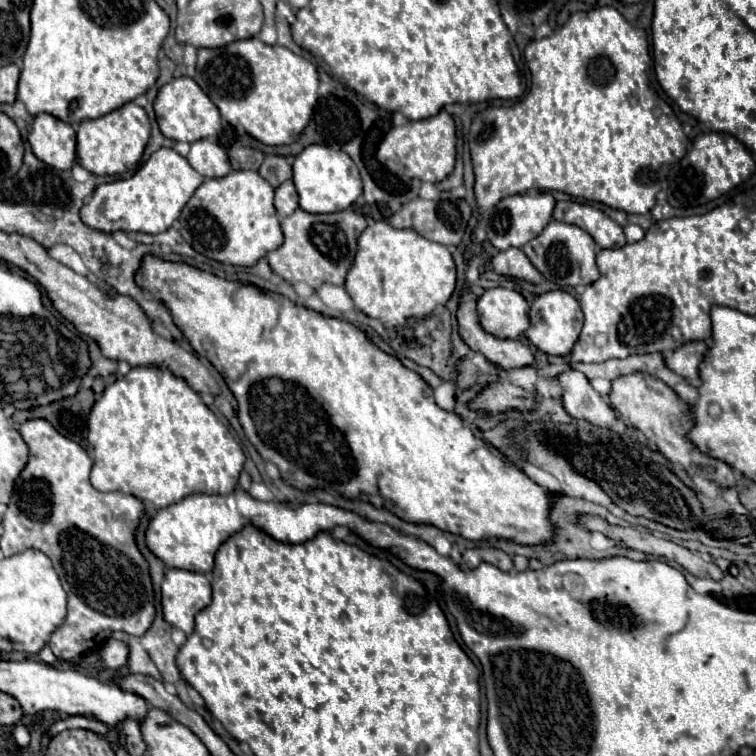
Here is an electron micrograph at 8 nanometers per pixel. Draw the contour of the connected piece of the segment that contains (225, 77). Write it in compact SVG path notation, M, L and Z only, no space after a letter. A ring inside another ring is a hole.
M258 38L236 40L214 50L200 48L194 80L220 108L223 120L270 146L292 144L318 102L316 66L284 46L268 46Z

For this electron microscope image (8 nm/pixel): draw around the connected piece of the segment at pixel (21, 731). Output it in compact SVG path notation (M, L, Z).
M22 723L14 726L12 736L14 736L13 738L20 748L24 748L30 743L30 732L26 730L26 726Z

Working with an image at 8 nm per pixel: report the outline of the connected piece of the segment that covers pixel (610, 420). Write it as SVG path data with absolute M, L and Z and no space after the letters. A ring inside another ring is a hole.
M562 372L558 384L564 388L564 402L574 418L584 418L600 428L614 428L622 432L626 426L616 418L616 412L608 406L604 396L600 396L582 372Z

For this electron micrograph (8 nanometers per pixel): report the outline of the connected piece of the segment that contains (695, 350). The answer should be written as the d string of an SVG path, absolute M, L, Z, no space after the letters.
M688 342L682 348L674 350L666 356L668 368L672 368L676 374L680 374L686 380L698 380L700 378L700 364L704 360L704 354L708 350L708 342Z

